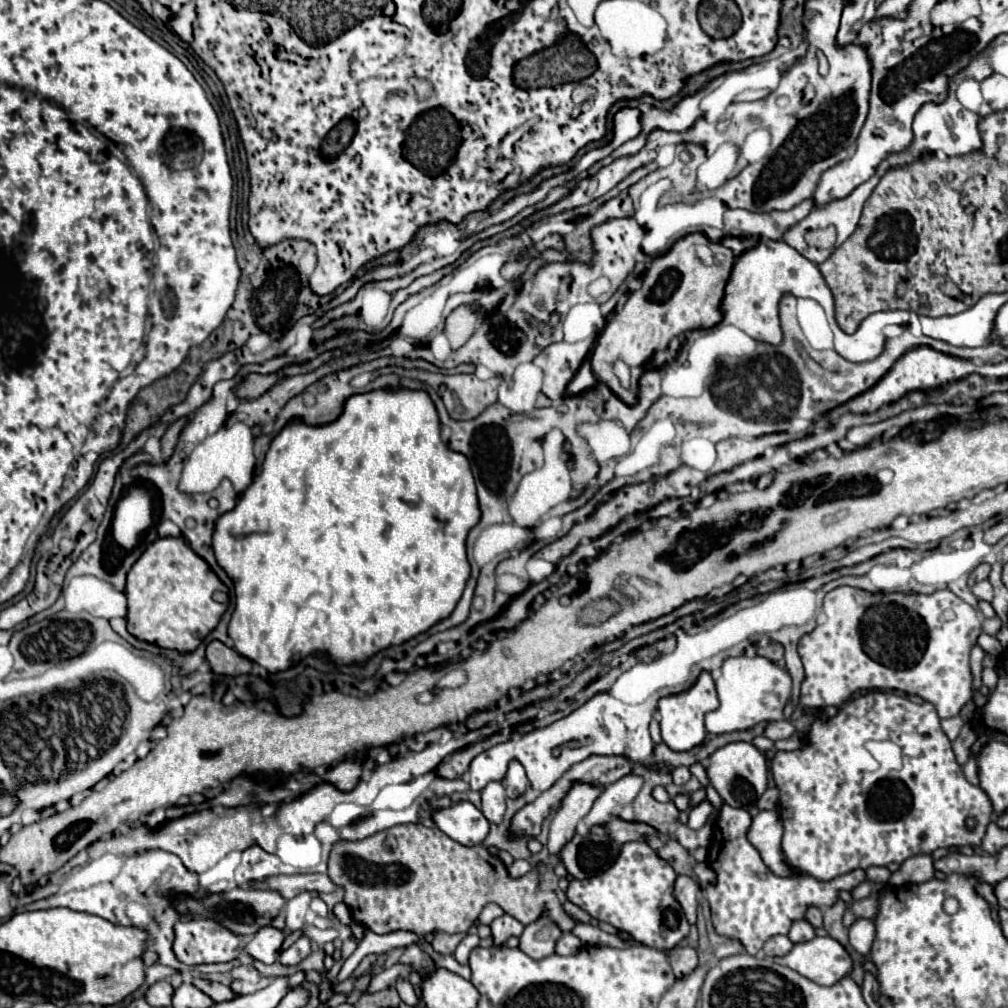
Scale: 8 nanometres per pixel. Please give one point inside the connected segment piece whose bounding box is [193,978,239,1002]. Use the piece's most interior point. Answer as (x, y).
(219, 992)

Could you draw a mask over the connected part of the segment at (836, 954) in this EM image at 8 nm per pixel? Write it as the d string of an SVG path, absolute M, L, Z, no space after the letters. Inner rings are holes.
M815 936L809 942L795 944L789 954L775 960L821 986L833 986L853 972L849 952L829 936Z

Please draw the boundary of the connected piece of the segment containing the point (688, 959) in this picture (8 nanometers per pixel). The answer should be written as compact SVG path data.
M675 946L669 952L669 964L675 976L687 976L697 968L697 952L691 946Z

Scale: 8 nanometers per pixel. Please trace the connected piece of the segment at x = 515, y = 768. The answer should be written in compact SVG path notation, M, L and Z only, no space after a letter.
M519 762L509 764L509 770L507 770L507 776L505 776L503 784L505 784L505 792L507 792L509 798L519 798L519 796L525 794L527 776L525 776L525 770Z

